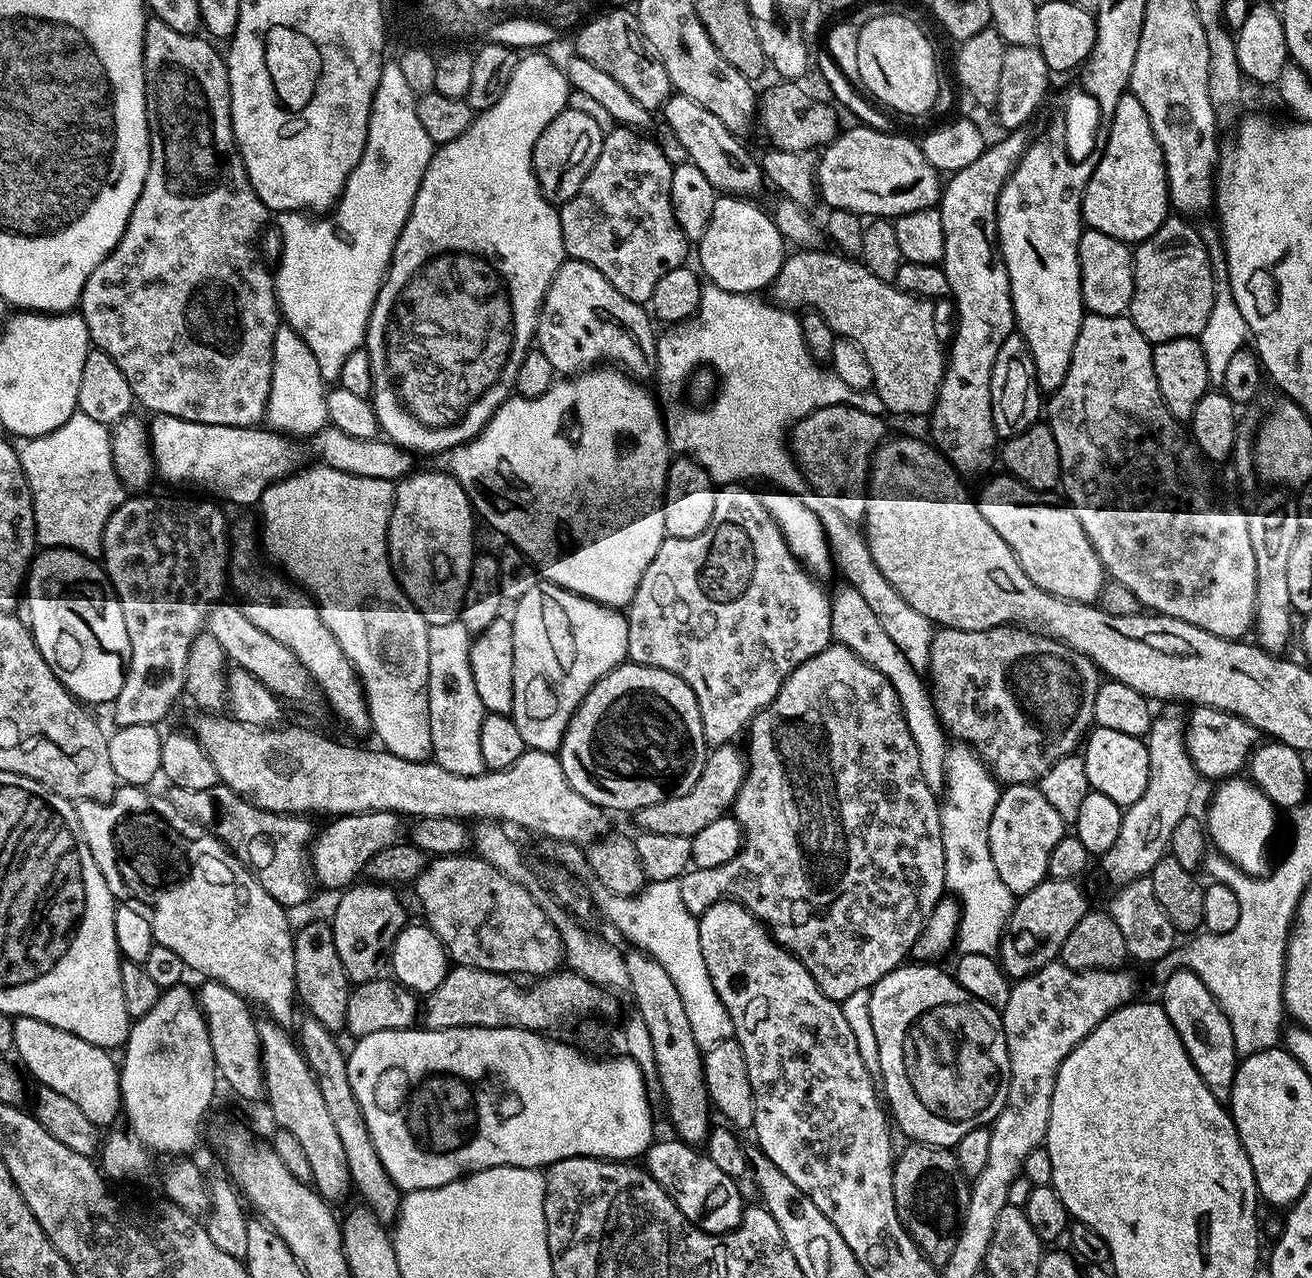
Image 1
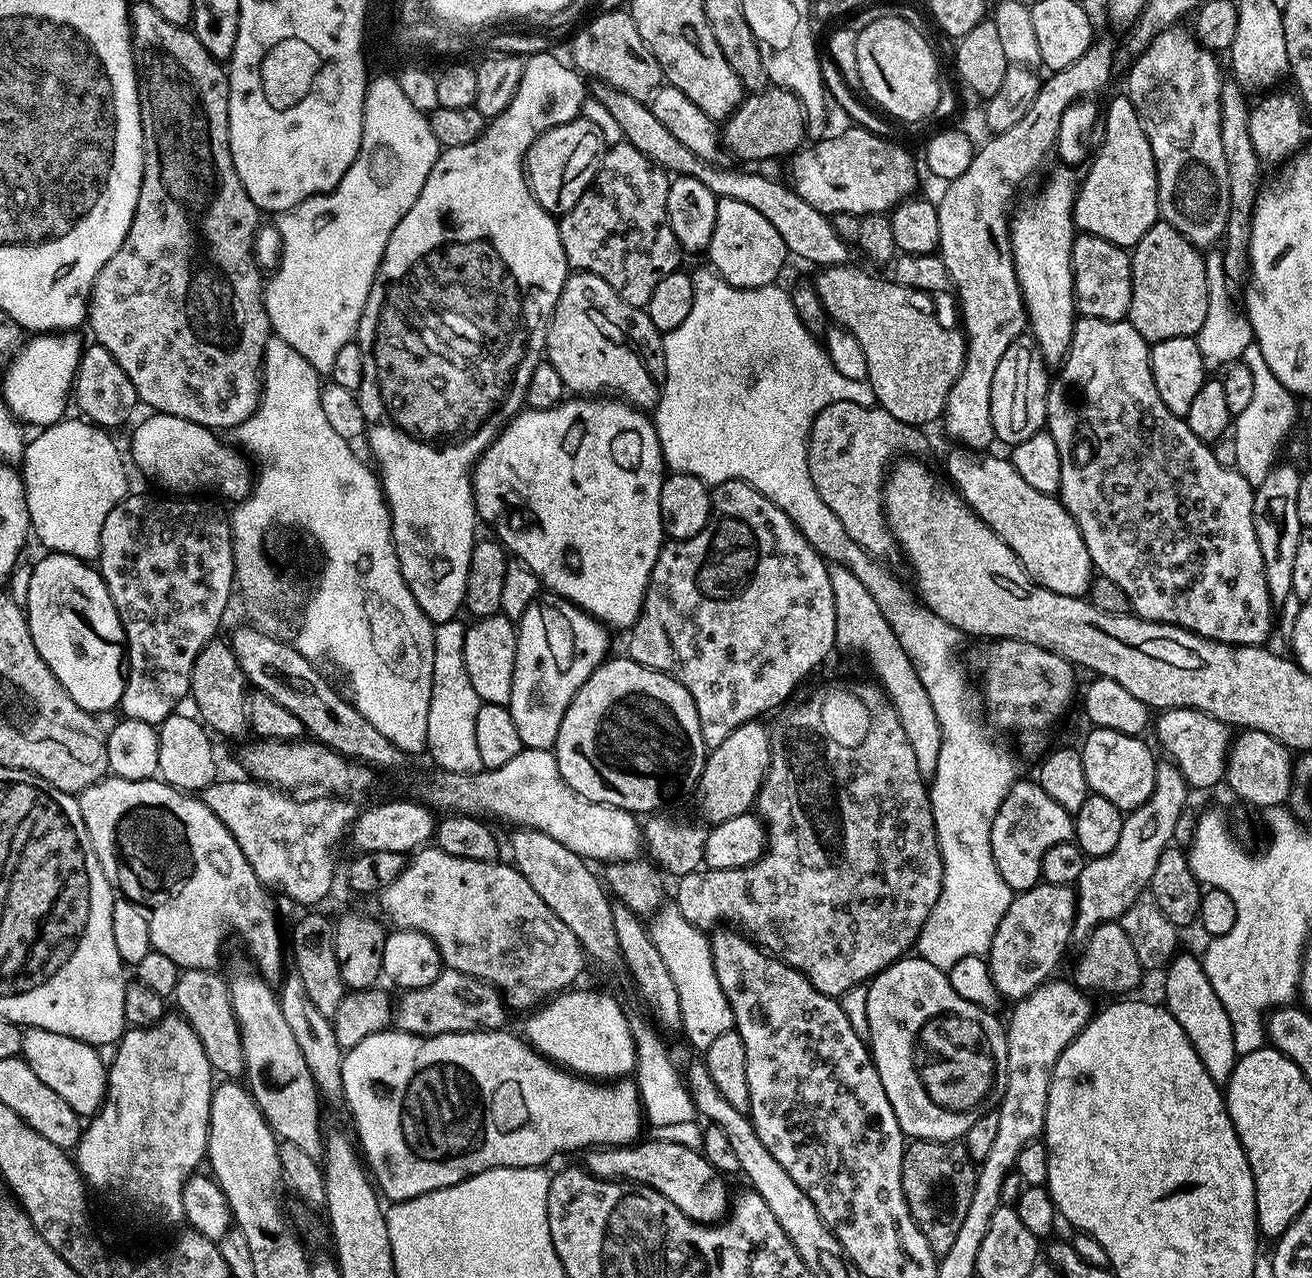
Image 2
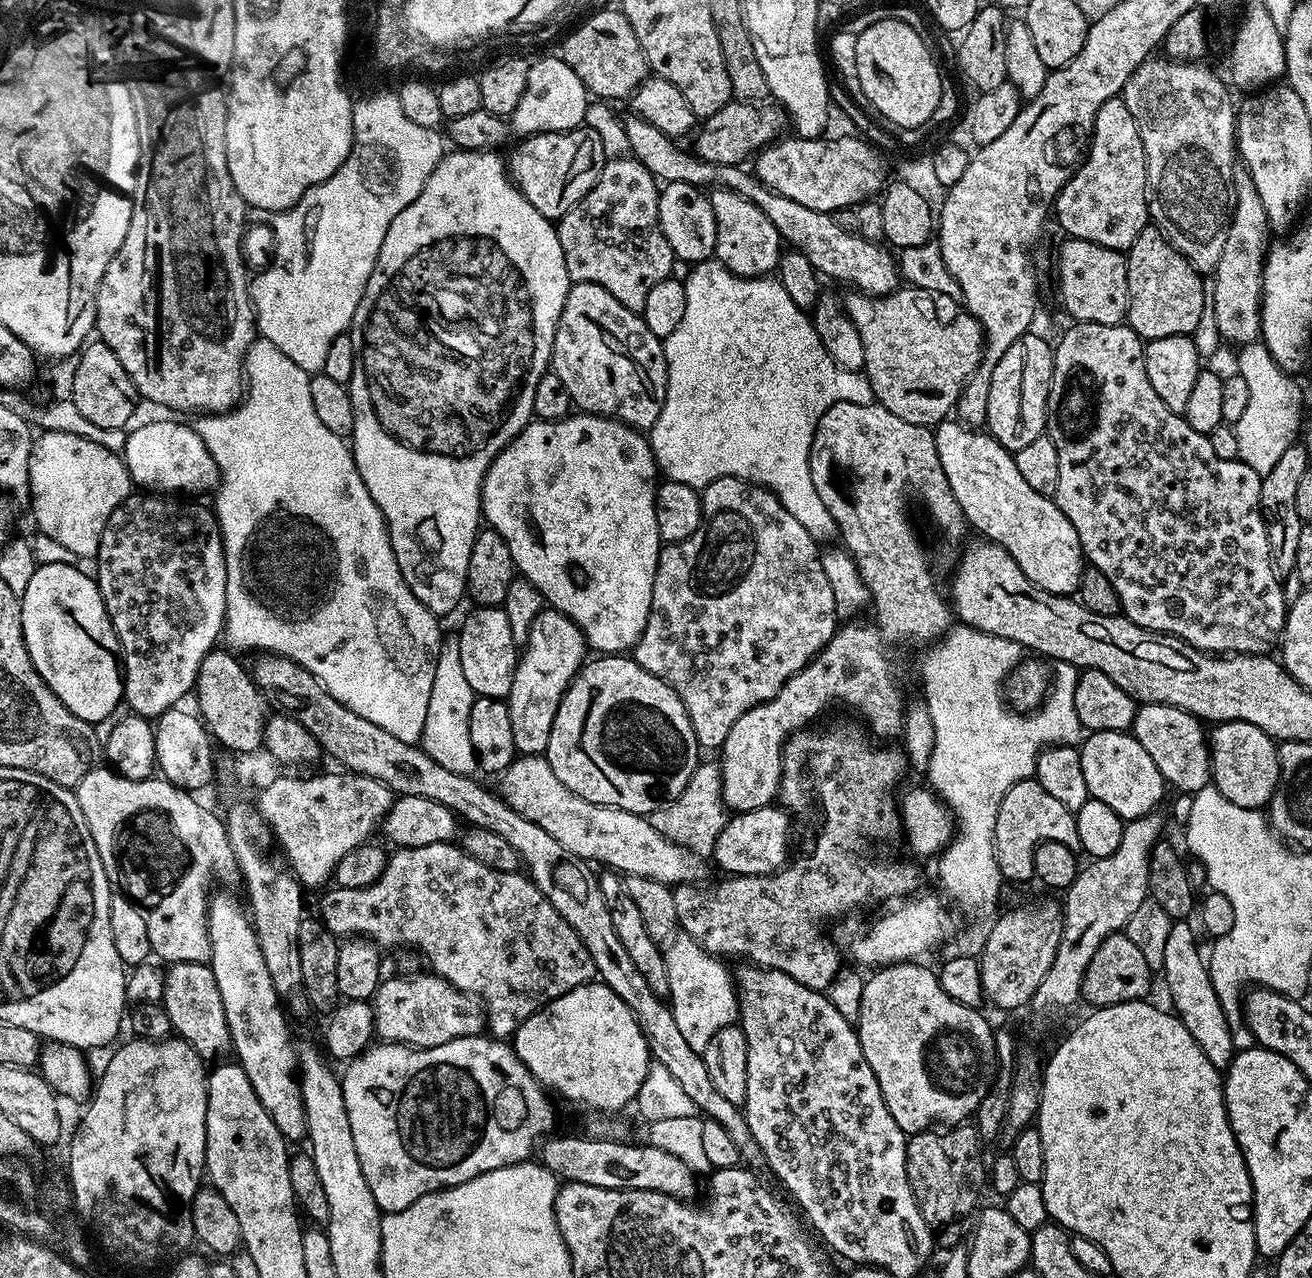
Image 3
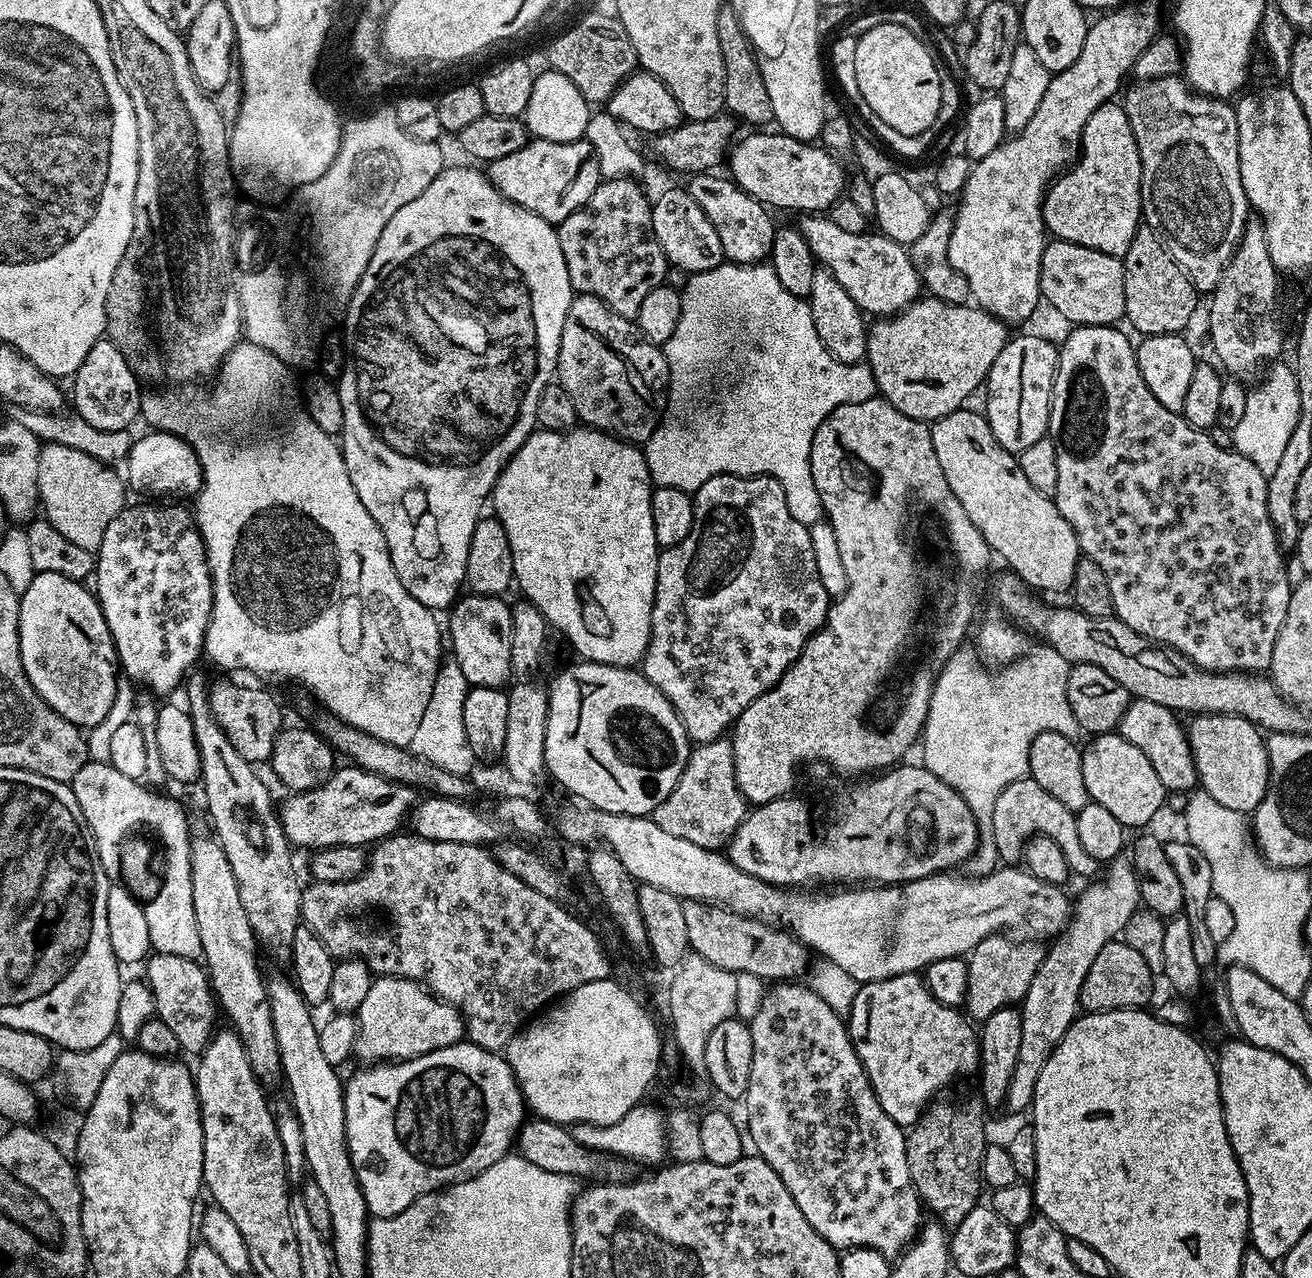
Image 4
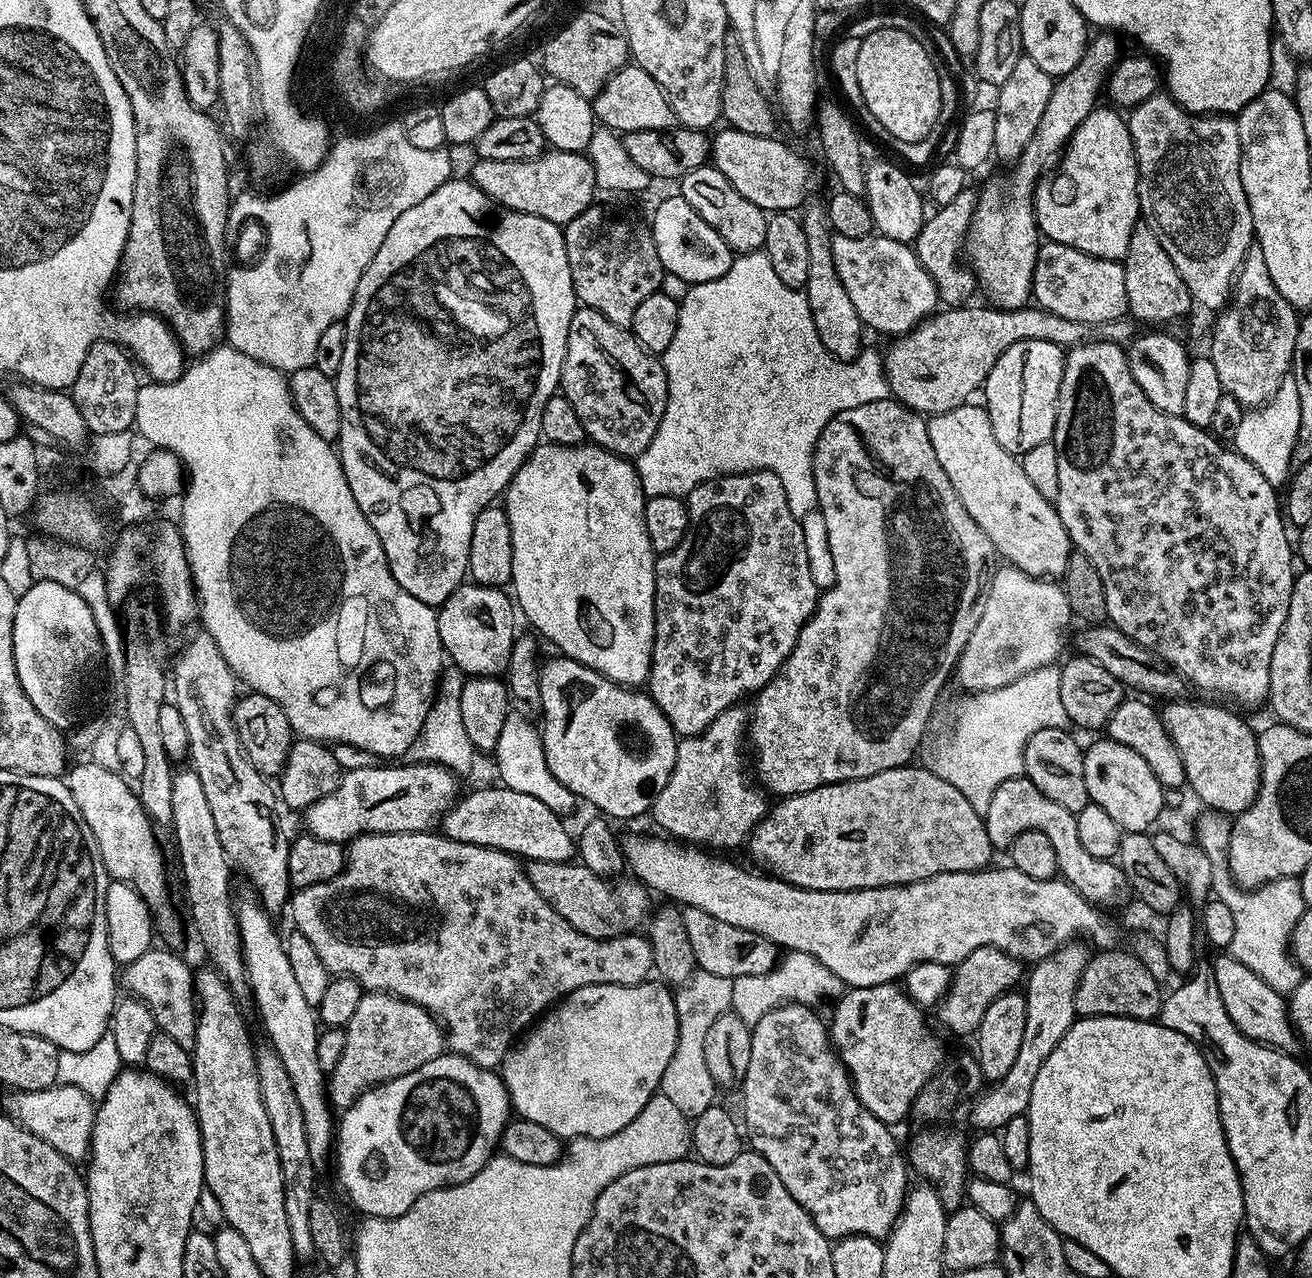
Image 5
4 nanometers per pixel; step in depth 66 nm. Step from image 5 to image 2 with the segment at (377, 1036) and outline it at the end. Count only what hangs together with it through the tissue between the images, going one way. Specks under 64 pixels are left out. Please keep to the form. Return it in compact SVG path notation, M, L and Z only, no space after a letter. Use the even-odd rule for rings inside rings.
M444 968L434 982L422 989L410 989L394 1004L394 1024L399 1031L415 1036L437 1036L455 1032L494 1032L505 1027L510 1015L503 996L485 980Z

